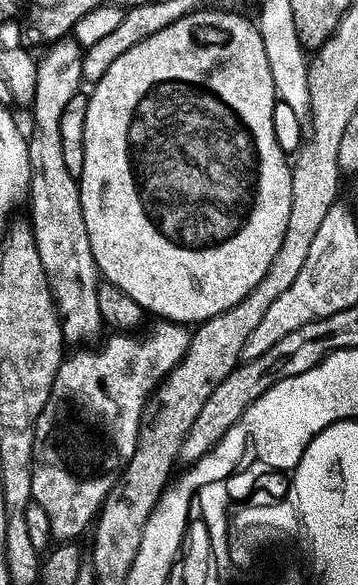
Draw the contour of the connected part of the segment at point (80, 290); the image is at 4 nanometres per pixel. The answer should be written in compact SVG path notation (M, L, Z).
M65 40L56 43L52 54L45 61L39 62L37 71L37 97L34 106L36 113L36 130L30 133L28 150L30 151L30 163L32 164L32 188L30 190L30 206L32 205L31 228L36 234L36 246L38 255L42 259L42 267L48 276L48 282L52 288L52 294L56 300L56 309L60 312L60 321L64 325L64 339L69 346L88 347L91 341L100 337L100 332L105 332L106 326L102 319L102 311L98 307L98 295L102 284L102 274L96 260L94 251L90 247L90 235L86 231L86 219L82 211L82 199L80 198L80 183L77 178L72 177L70 170L66 167L63 155L62 143L62 117L70 106L70 101L76 94L81 92L83 77L83 61L85 50L78 42Z

